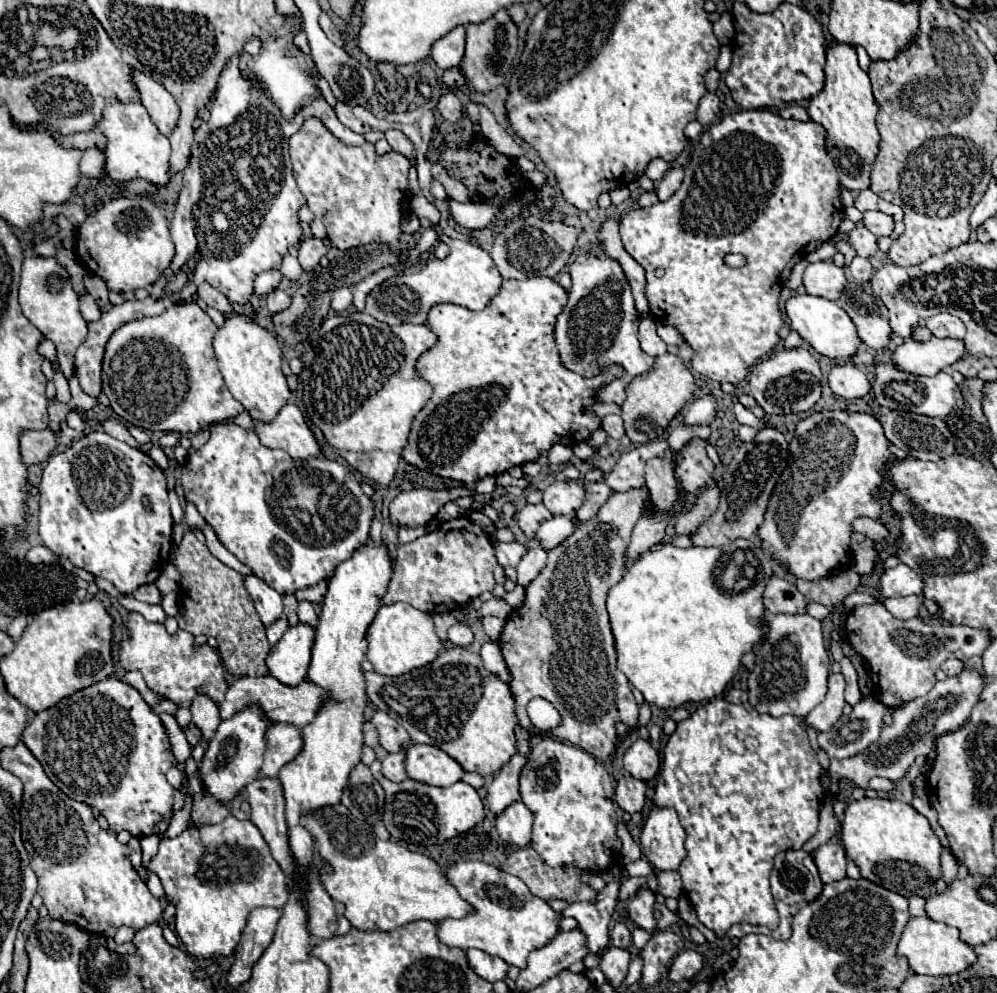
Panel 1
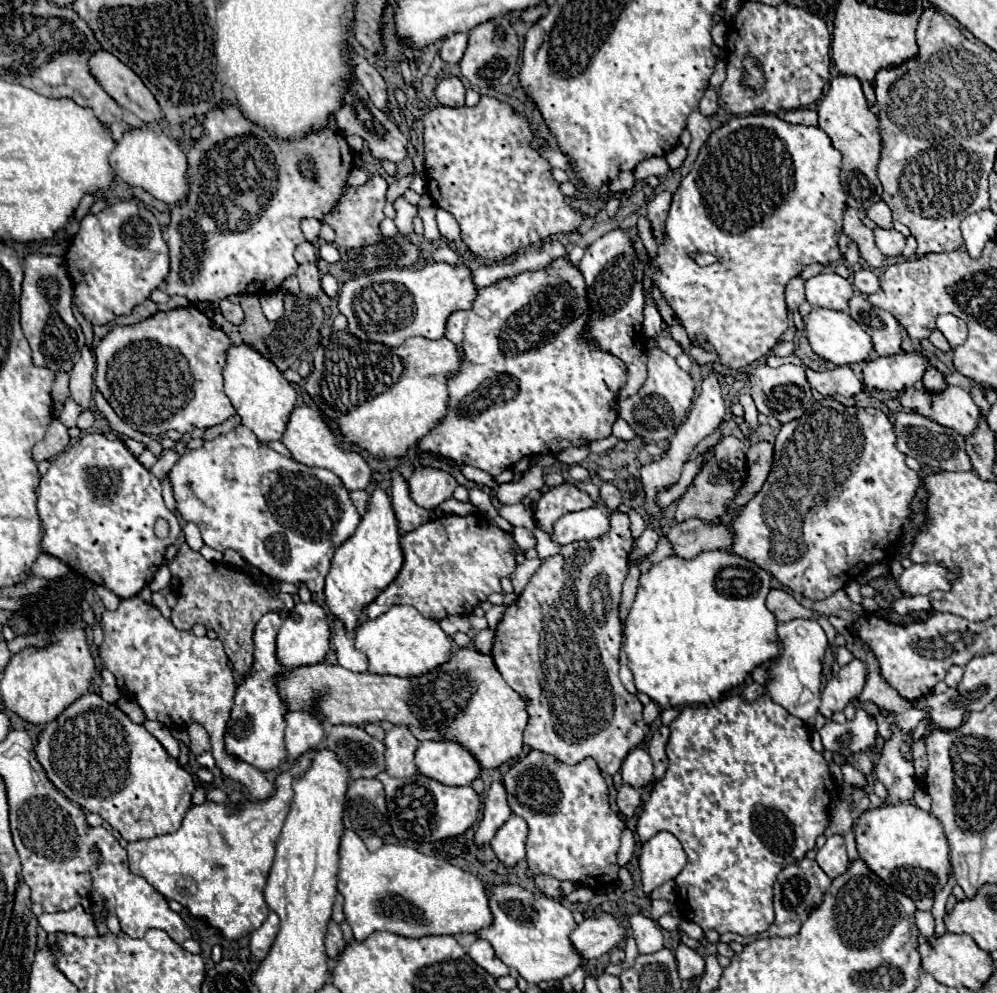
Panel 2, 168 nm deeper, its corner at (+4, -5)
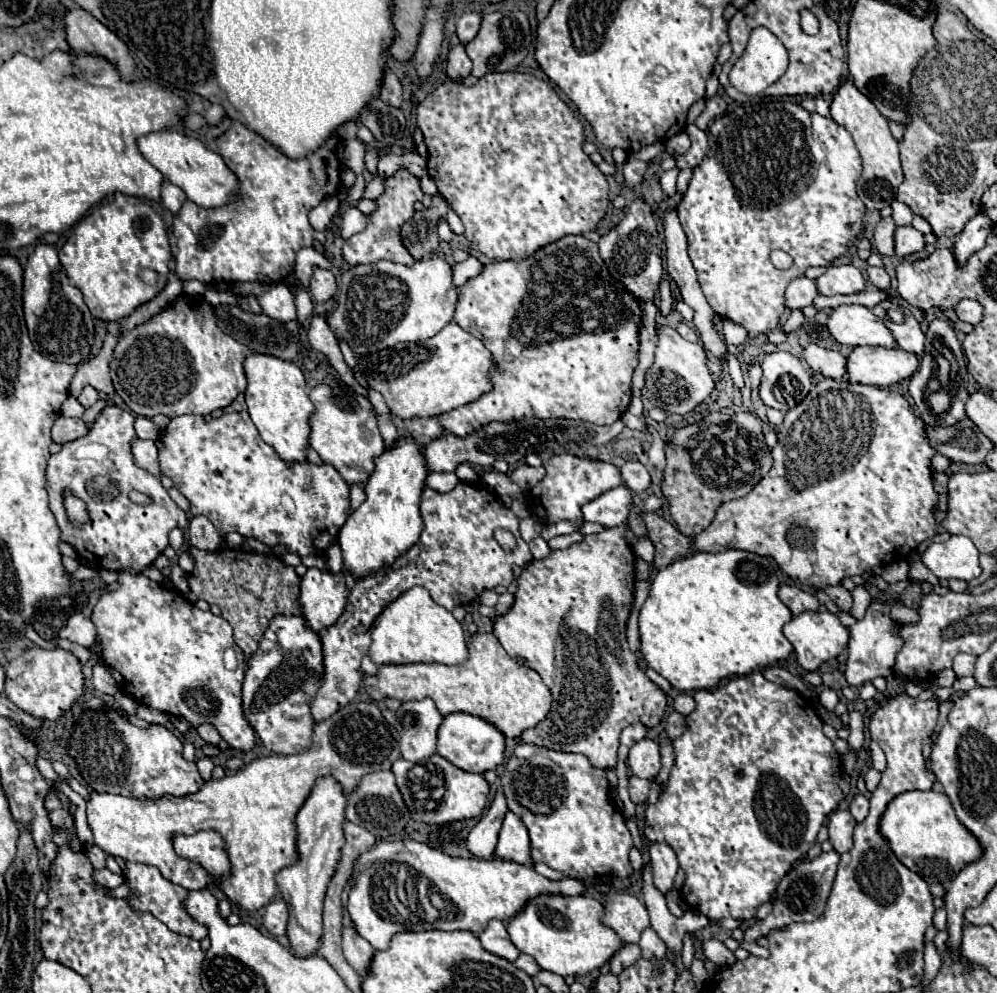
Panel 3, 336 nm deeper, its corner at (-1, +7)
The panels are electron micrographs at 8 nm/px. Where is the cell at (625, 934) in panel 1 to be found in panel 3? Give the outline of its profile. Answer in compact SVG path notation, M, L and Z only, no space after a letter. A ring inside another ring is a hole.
M631 943L621 945L621 949L615 951L615 955L613 955L611 961L609 961L609 965L611 965L611 973L619 975L625 967L633 965L639 957L641 957L641 947L639 947L639 945L631 945Z

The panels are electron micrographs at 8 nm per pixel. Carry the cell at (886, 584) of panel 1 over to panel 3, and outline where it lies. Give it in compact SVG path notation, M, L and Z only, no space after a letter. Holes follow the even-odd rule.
M953 535L943 543L931 543L921 555L921 561L937 579L969 581L981 573L979 551L963 535Z

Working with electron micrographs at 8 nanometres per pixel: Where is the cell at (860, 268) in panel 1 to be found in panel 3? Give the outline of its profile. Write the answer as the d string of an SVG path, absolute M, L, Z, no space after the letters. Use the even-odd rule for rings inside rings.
M867 267L867 279L877 287L877 289L889 289L889 275L883 267Z

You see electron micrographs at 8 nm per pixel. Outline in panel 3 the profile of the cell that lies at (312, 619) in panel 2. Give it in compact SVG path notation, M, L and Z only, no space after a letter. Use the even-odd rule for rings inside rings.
M307 569L301 579L299 603L305 617L305 625L317 633L331 627L345 609L347 603L347 579L345 573L333 575L329 571Z

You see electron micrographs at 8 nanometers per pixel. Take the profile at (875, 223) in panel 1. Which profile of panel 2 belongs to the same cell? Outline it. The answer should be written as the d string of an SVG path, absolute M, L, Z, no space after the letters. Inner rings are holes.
M876 227L876 229L874 229L874 237L876 237L878 249L880 249L886 257L898 257L898 255L902 255L902 249L904 249L904 245L906 245L906 237L904 237L900 231L896 231L896 229L884 231L884 229Z

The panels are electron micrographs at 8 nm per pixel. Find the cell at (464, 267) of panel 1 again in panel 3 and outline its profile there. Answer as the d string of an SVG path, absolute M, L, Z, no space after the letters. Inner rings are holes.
M443 257L421 259L415 265L403 265L393 261L355 265L349 271L345 271L341 277L339 307L329 317L327 323L339 337L349 341L355 355L365 355L385 347L393 347L397 343L407 343L407 341L417 343L437 335L441 327L451 323L457 307L457 299L459 299L459 289L453 287L453 269Z

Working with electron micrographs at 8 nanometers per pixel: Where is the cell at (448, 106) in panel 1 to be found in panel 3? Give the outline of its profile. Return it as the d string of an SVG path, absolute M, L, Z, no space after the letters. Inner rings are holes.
M455 45L449 51L449 57L447 57L447 75L453 81L459 81L459 79L465 79L465 77L471 75L471 59L467 57L463 45Z

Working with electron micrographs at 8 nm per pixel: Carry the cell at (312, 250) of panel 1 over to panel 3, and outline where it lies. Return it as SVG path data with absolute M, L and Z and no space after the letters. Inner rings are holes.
M317 267L315 273L313 273L313 277L311 277L309 291L311 291L311 295L313 295L315 301L319 301L319 303L329 301L335 295L335 291L337 291L335 275L331 271L327 271L327 269Z

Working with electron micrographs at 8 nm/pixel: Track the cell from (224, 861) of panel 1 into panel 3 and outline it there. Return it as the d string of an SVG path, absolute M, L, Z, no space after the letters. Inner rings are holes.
M355 701L341 711L333 713L329 719L321 721L313 729L311 737L311 747L295 753L295 755L271 755L271 757L259 757L247 767L235 771L233 775L227 775L223 779L211 779L207 781L197 793L193 795L183 795L183 797L173 797L173 795L163 795L161 799L135 799L135 797L123 797L123 795L111 795L111 793L91 793L91 799L87 803L87 821L95 837L95 845L101 847L109 855L117 855L125 861L139 861L153 865L161 871L165 879L169 879L175 885L181 885L189 891L195 891L197 887L217 887L221 889L229 901L241 909L247 911L259 911L261 907L269 905L277 897L277 887L275 887L275 873L297 859L295 851L295 813L307 799L313 783L321 775L333 775L345 793L353 791L357 781L371 773L371 771L383 771L391 769L391 763L399 759L399 735L397 729L391 727L379 707L369 701ZM199 831L217 831L223 841L225 849L231 861L231 871L229 875L223 875L221 879L215 879L209 875L207 869L203 869L199 863L193 863L191 859L185 859L175 853L173 839L175 835L193 835Z

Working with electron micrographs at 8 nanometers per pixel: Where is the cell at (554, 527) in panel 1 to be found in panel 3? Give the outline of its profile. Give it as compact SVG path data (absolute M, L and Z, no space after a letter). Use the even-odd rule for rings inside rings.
M619 485L597 499L585 503L581 507L583 519L591 523L599 523L603 527L617 527L627 521L627 515L631 511L631 493L625 485Z

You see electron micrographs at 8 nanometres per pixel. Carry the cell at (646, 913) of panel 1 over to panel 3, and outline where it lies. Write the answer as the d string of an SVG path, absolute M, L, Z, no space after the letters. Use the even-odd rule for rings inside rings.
M647 927L643 933L641 933L641 941L639 941L639 947L641 947L641 955L645 959L663 959L667 955L667 947L663 943L663 939L653 931L653 927Z

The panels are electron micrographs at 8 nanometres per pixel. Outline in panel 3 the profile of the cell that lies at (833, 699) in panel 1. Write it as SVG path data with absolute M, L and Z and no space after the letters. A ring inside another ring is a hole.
M871 603L865 617L851 627L851 639L847 645L845 679L853 687L861 687L863 683L869 683L879 675L889 677L893 673L895 655L901 649L903 641L895 635L897 623L889 617L889 607L891 603Z

